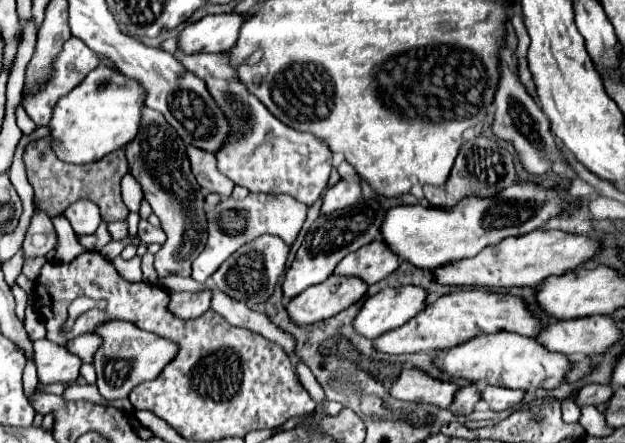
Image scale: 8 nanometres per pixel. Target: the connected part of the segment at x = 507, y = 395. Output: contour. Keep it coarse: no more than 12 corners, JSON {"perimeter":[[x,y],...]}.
{"perimeter":[[485,387],[481,399],[491,411],[505,411],[523,399],[523,391]]}

